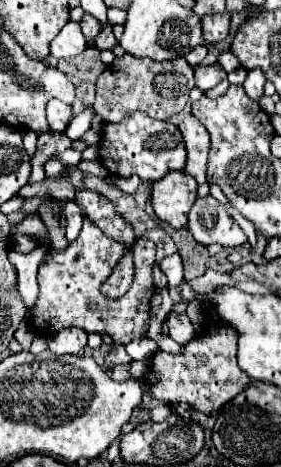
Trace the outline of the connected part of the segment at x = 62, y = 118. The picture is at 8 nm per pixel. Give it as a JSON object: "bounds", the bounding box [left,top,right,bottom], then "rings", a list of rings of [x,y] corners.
{"bounds":[47,100,71,132],"rings":[[[49,100],[47,102],[47,120],[55,132],[65,132],[69,120],[71,120],[71,106],[61,100]]]}

